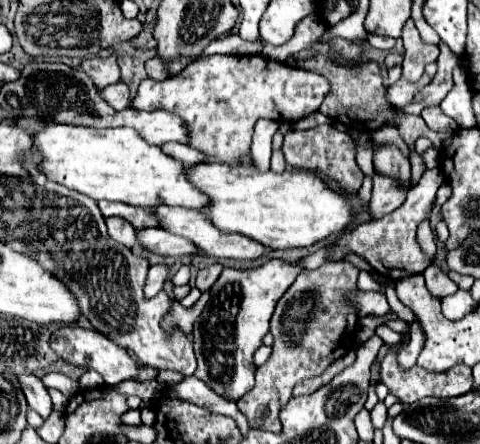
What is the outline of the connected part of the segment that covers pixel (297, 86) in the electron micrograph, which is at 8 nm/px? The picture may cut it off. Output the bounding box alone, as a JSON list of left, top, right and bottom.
[131,55,329,167]

